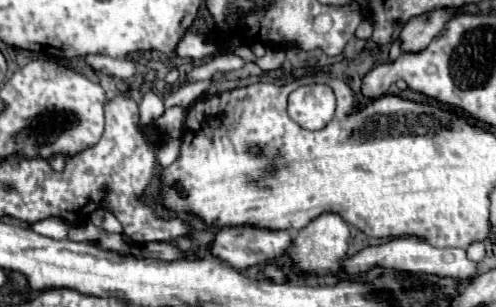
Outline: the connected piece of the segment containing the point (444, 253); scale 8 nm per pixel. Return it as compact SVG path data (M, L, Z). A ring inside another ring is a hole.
M403 236L403 238L393 238L383 246L371 246L365 248L363 252L355 254L353 258L345 260L345 270L349 274L369 270L373 266L385 266L393 270L403 270L403 272L413 272L413 274L435 274L435 276L455 276L461 280L471 280L477 274L477 262L467 258L467 252L463 248L439 248L433 246L429 240L423 238L413 238L413 236Z

